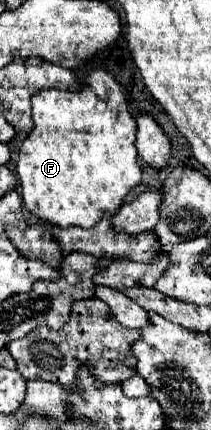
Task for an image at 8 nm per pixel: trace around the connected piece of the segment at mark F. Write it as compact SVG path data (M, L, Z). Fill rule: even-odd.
M93 69L83 79L81 91L45 89L33 99L33 131L21 143L17 175L21 181L21 197L27 211L39 221L53 227L95 227L103 213L119 213L125 197L141 183L141 167L135 149L135 119L127 109L121 85L105 69Z

